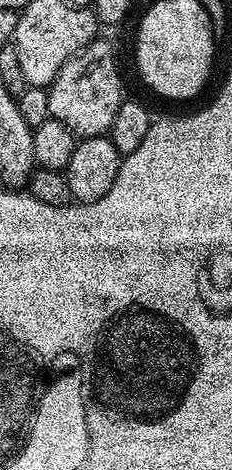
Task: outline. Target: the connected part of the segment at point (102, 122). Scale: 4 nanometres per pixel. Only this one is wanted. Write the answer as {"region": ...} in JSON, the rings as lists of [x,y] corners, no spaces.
{"region":[[[103,37],[86,44],[79,53],[70,57],[70,61],[66,61],[66,65],[62,65],[62,69],[58,69],[58,77],[54,77],[47,92],[51,118],[62,121],[73,135],[80,139],[107,136],[114,125],[114,113],[118,113],[126,98],[111,45]]]}

